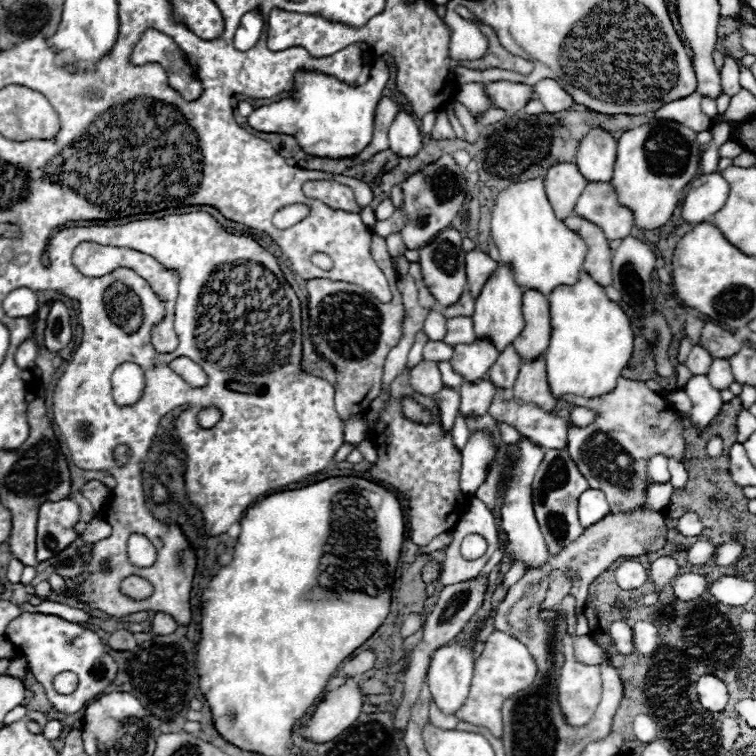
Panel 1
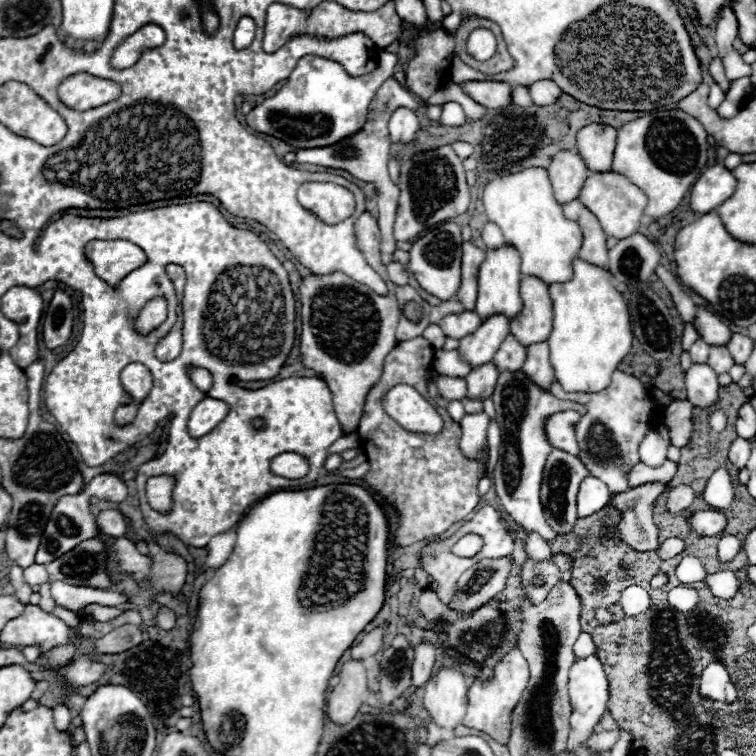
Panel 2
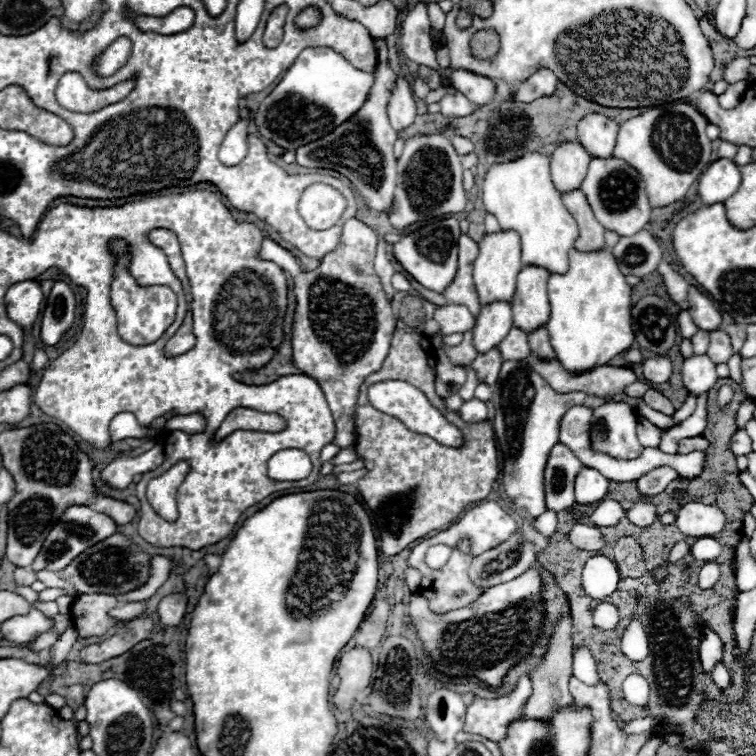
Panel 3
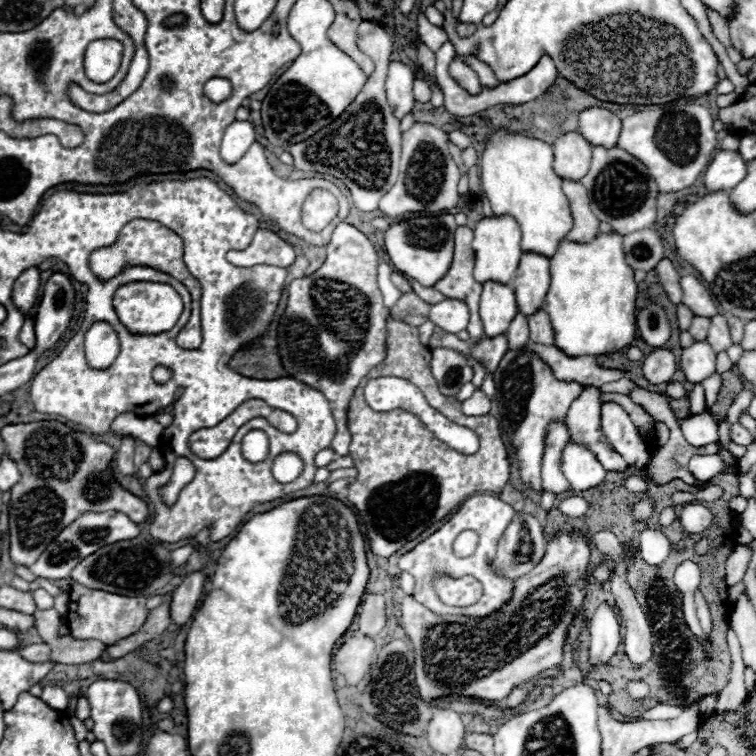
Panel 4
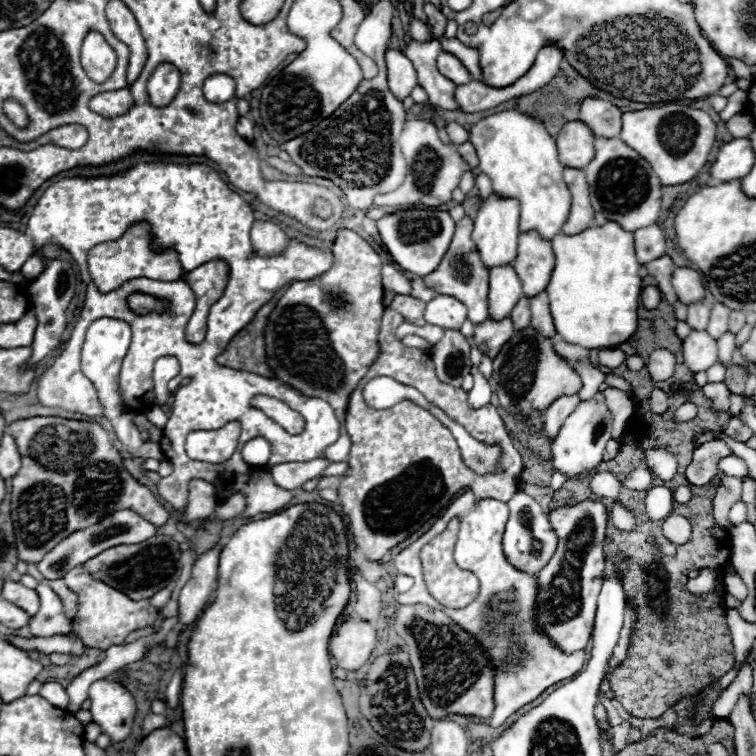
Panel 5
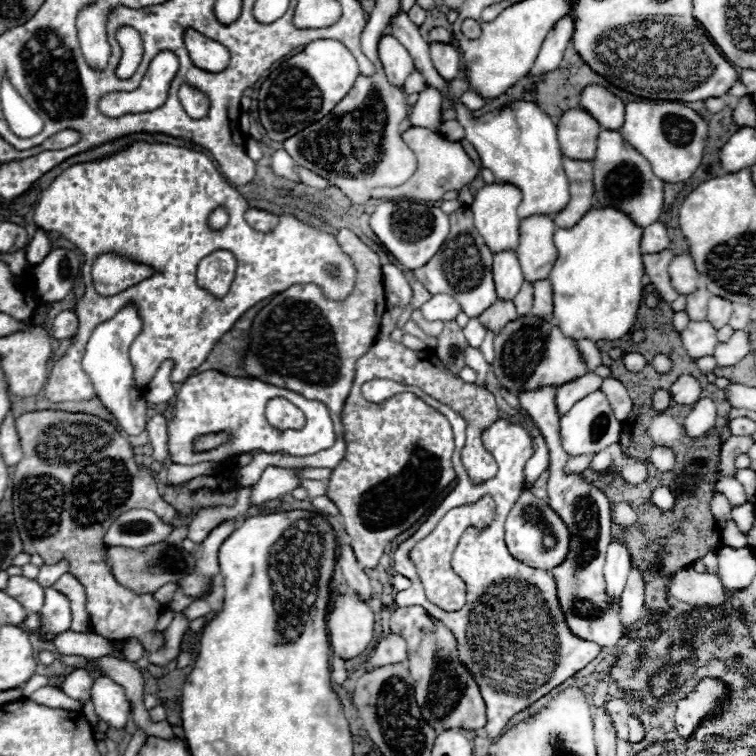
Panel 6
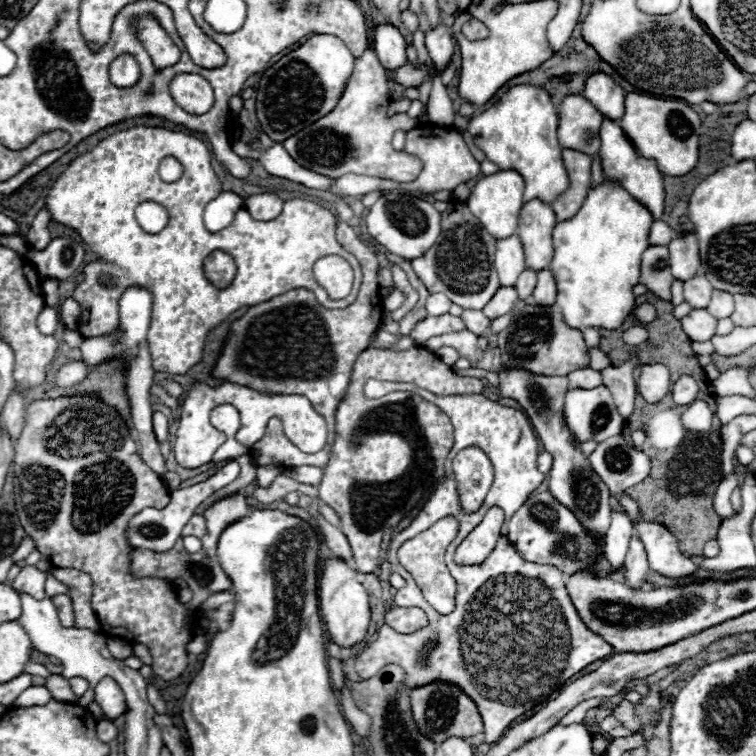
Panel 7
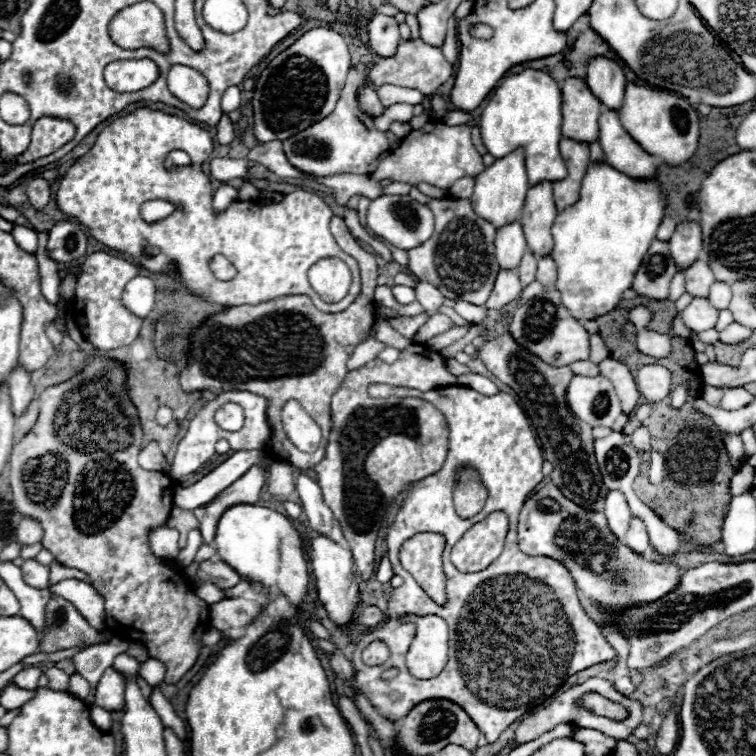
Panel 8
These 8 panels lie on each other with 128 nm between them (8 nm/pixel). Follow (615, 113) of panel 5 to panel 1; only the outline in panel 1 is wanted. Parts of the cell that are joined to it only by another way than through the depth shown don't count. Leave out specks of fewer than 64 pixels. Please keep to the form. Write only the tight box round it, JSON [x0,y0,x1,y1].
[576,128,616,182]

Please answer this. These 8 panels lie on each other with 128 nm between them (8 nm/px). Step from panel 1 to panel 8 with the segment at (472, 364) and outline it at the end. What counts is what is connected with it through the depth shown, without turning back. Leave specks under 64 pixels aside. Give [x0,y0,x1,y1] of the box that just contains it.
[494,220,528,270]

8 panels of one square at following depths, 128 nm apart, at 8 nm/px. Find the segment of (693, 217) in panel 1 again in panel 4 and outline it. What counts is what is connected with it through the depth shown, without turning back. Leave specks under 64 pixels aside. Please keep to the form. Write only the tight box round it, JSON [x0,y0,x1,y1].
[704,150,746,192]

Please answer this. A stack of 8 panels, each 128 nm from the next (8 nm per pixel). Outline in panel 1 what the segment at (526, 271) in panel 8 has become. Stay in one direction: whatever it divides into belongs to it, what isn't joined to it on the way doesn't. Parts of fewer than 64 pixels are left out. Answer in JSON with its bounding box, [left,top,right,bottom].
[490,346,522,390]

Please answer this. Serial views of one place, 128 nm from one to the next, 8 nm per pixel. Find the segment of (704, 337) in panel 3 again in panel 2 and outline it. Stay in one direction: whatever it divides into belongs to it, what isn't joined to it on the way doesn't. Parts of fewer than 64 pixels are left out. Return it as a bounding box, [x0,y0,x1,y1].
[688,338,710,364]

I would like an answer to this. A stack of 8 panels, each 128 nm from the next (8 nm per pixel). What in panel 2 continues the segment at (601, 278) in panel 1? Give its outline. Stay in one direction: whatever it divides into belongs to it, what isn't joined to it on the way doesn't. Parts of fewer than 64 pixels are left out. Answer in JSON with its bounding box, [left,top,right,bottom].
[564,200,608,270]

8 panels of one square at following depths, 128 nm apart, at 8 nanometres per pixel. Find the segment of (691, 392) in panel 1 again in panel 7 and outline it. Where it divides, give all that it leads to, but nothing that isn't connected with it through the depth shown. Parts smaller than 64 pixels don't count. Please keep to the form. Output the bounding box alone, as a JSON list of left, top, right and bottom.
[682,310,716,342]

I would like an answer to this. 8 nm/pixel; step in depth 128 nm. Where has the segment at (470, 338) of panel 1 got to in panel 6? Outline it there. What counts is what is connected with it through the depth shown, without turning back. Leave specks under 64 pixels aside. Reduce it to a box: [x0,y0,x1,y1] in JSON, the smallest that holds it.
[420,294,462,322]

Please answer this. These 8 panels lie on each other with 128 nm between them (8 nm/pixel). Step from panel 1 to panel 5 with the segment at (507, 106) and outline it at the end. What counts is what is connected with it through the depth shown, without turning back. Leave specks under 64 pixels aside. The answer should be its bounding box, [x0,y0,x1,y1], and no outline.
[438,52,472,84]

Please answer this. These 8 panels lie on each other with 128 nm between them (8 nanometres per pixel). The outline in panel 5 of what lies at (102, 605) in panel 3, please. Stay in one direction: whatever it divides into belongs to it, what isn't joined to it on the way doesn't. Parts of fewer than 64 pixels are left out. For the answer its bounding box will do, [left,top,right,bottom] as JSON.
[68,566,158,650]

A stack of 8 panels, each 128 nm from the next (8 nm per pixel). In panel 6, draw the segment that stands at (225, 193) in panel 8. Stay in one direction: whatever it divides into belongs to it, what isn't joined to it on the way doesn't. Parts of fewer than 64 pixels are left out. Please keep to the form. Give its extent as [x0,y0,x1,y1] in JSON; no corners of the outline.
[210,208,228,228]

